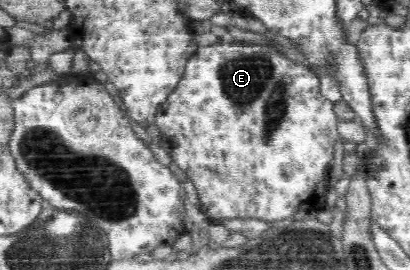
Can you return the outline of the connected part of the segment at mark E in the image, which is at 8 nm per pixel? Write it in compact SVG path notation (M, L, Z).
M219 41L214 45L199 47L193 57L189 57L183 77L178 81L177 87L159 105L154 116L154 124L172 143L172 154L170 154L172 161L175 161L179 169L185 171L186 177L192 181L201 203L201 210L206 213L208 219L218 222L224 219L248 217L267 220L267 222L275 224L290 221L299 209L318 212L327 208L325 194L330 187L329 181L327 181L328 168L329 163L333 161L333 147L339 138L337 121L334 104L321 94L320 78L316 72L307 66L289 60L269 45L237 41L235 43Z

